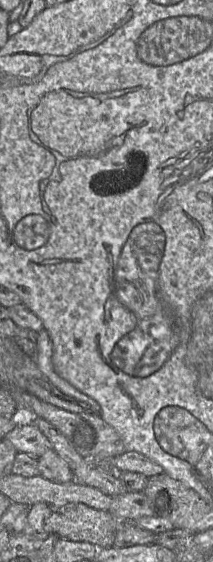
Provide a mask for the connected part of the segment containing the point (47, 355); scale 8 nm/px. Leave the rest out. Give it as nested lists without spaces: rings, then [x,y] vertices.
[[[44,329],[39,331],[37,338],[37,355],[33,358],[37,367],[62,393],[88,405],[95,414],[100,414],[100,405],[94,399],[76,389],[55,372],[52,365],[52,350],[53,345],[47,331]]]

